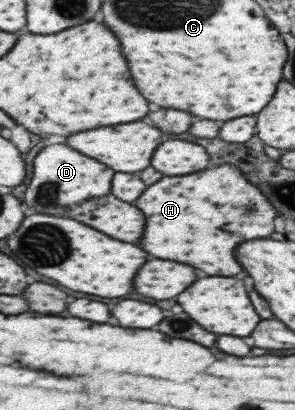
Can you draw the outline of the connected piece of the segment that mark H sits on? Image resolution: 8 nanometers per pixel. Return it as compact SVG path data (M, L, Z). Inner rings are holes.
M234 164L162 178L136 202L148 214L148 238L142 242L144 250L156 258L188 262L210 276L240 274L244 268L236 260L236 248L248 240L270 238L276 232L274 220L278 218L278 207L260 188Z

